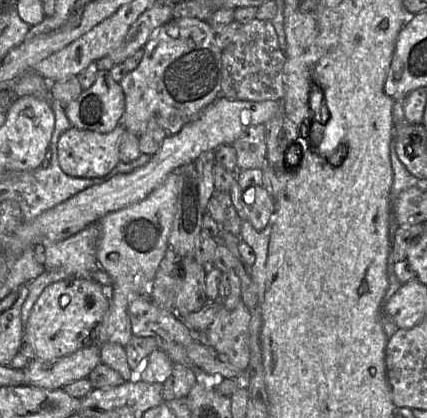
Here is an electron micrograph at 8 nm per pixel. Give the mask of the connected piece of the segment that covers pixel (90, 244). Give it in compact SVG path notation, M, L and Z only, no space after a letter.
M98 223L90 224L87 227L85 227L83 230L78 232L77 234L63 240L60 242L52 242L49 240L42 240L39 242L44 247L44 254L45 254L45 261L43 263L44 271L34 280L32 280L30 283L27 284L28 286L28 296L22 306L21 310L21 321L23 324L23 335L24 335L24 327L27 324L27 320L29 318L29 315L31 313L31 310L33 308L33 305L39 298L42 291L51 283L57 282L59 280L67 279L67 278L74 278L75 276L81 276L81 277L88 277L88 275L91 275L95 273L100 267L96 259L97 255L97 246L98 246L98 240L100 236L100 228Z

